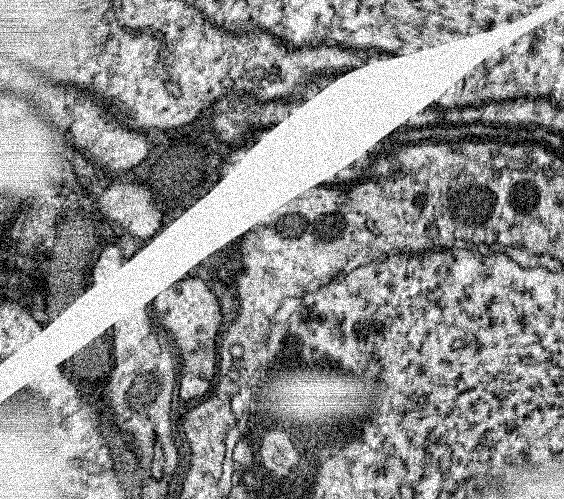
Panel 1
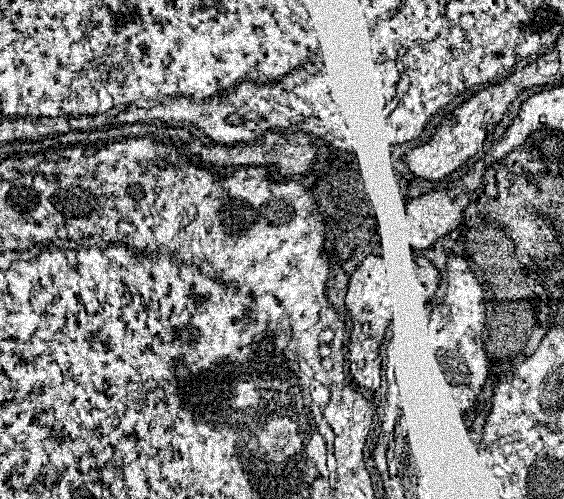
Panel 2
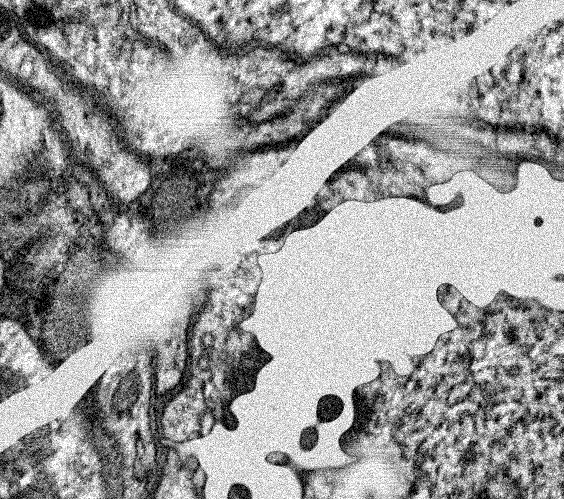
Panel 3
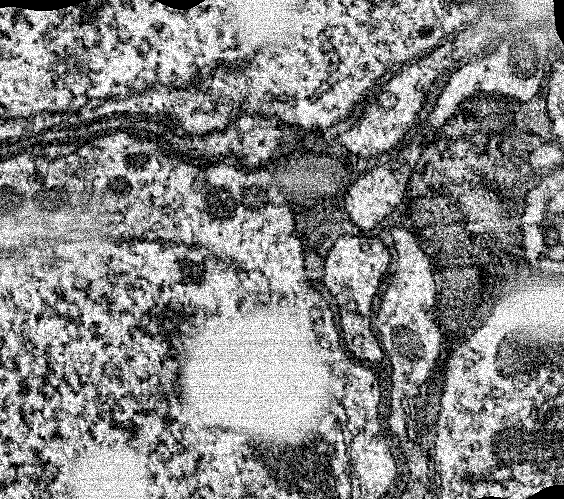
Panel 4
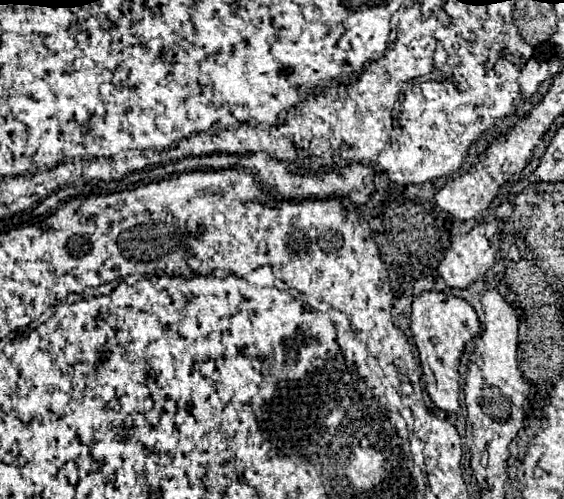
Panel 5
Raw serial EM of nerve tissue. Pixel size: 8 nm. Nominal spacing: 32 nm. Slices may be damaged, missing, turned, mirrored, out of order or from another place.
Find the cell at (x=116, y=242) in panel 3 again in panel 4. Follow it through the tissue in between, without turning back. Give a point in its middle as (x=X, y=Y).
(x=373, y=196)

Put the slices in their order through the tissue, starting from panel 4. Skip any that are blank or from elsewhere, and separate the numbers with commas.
4, 2, 1, 3, 5

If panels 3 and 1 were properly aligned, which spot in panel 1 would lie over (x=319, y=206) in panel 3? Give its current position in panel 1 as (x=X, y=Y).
(x=338, y=211)

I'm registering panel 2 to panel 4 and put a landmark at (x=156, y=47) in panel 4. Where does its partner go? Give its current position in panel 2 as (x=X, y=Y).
(x=179, y=62)

